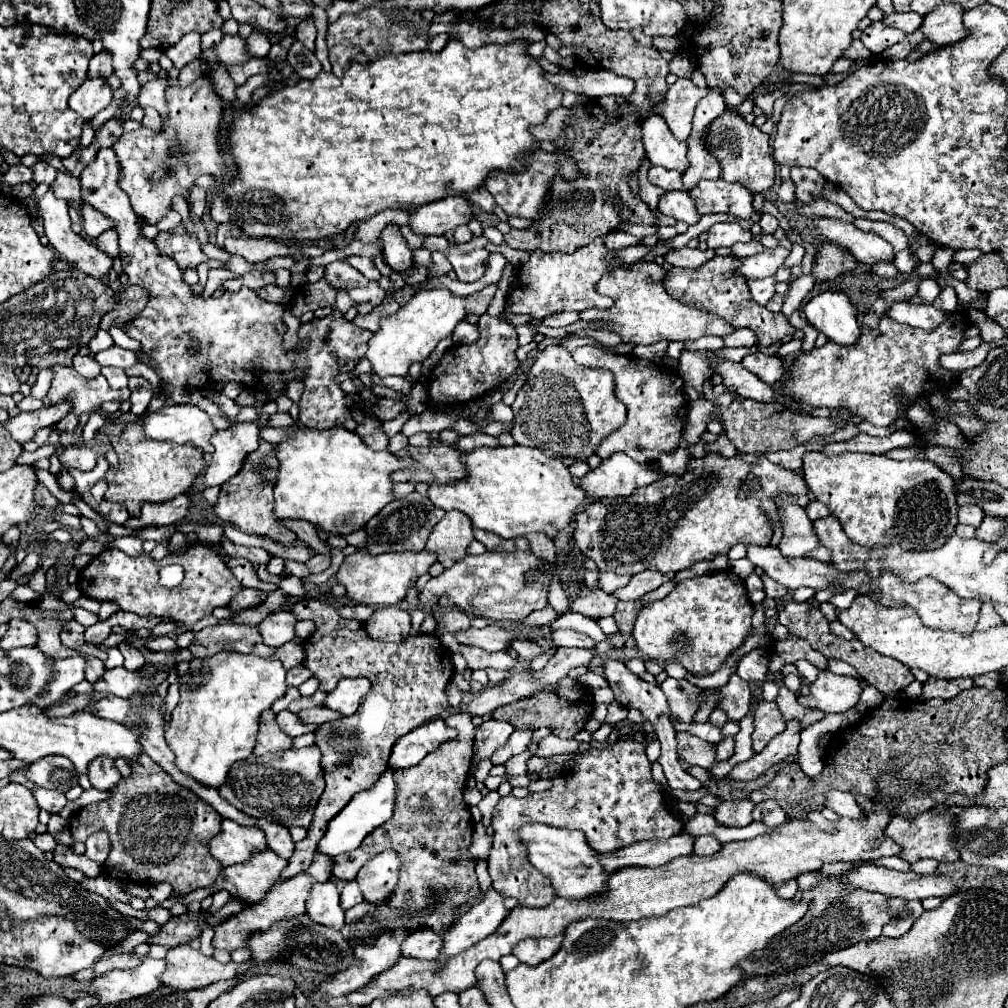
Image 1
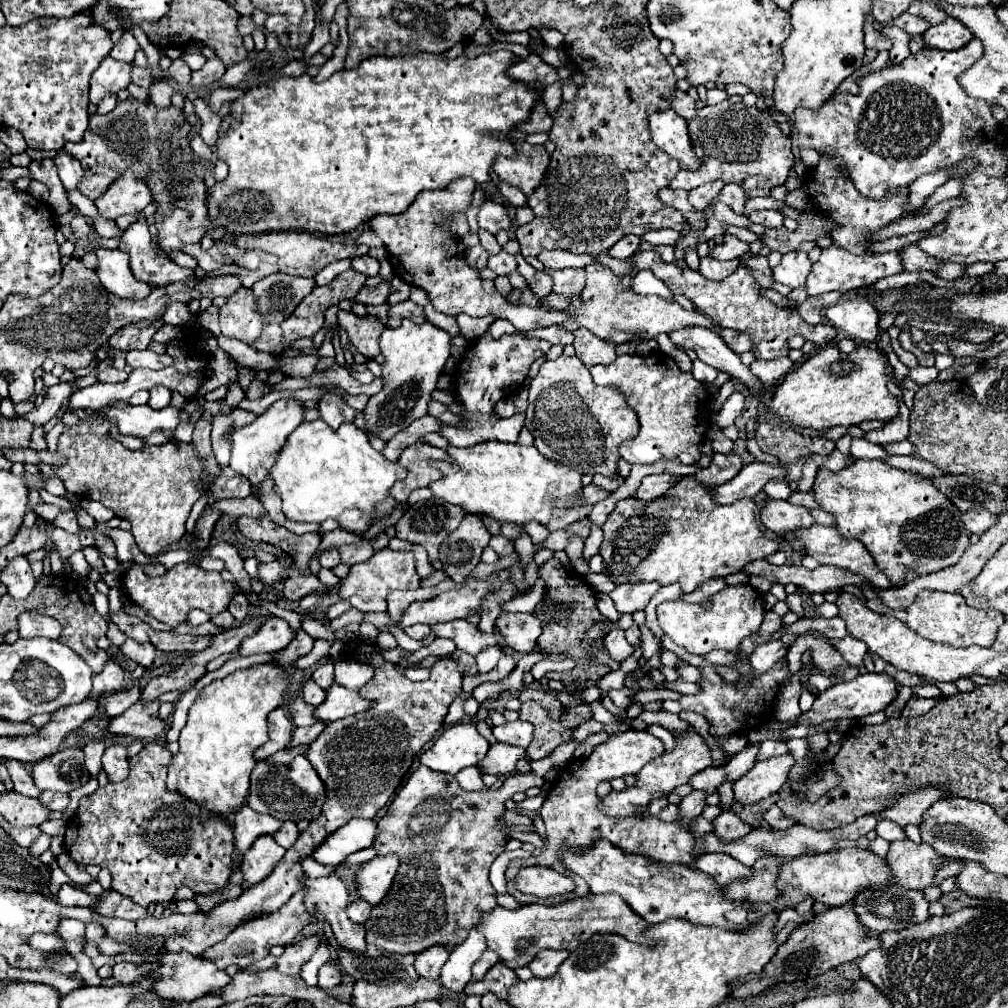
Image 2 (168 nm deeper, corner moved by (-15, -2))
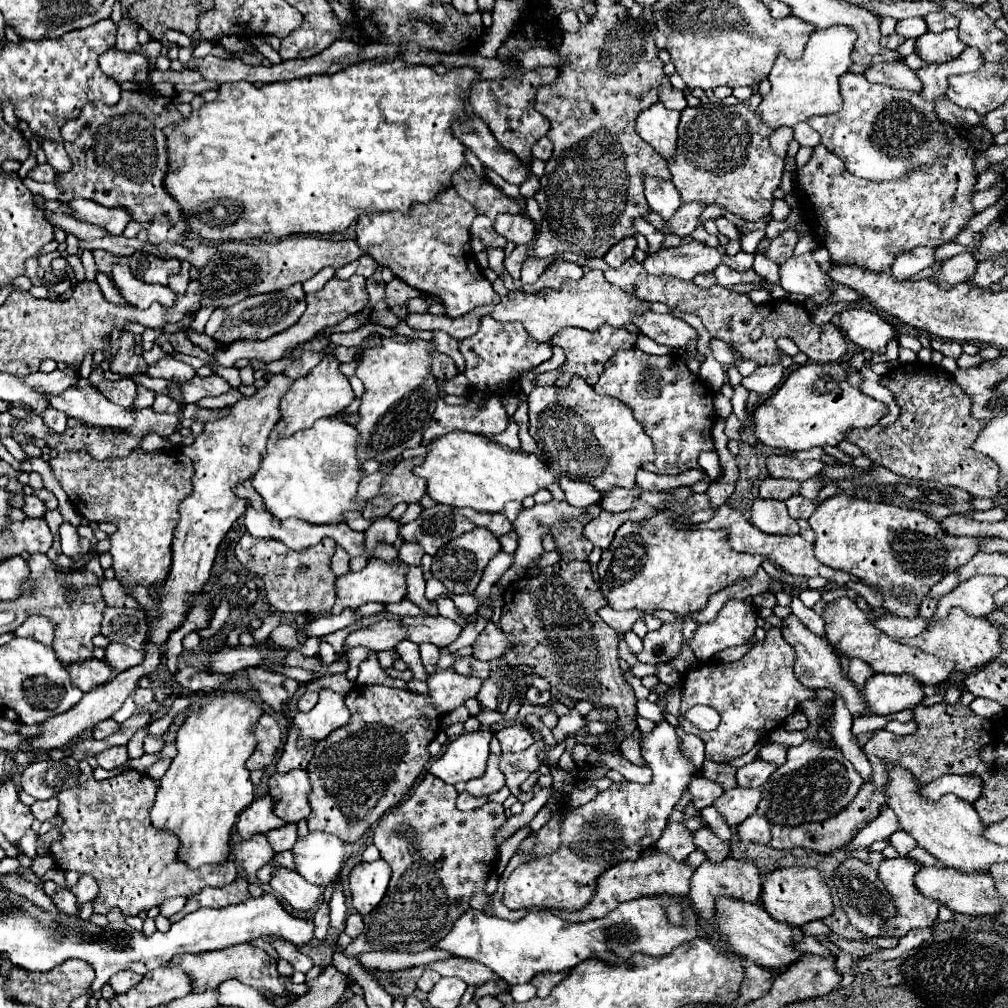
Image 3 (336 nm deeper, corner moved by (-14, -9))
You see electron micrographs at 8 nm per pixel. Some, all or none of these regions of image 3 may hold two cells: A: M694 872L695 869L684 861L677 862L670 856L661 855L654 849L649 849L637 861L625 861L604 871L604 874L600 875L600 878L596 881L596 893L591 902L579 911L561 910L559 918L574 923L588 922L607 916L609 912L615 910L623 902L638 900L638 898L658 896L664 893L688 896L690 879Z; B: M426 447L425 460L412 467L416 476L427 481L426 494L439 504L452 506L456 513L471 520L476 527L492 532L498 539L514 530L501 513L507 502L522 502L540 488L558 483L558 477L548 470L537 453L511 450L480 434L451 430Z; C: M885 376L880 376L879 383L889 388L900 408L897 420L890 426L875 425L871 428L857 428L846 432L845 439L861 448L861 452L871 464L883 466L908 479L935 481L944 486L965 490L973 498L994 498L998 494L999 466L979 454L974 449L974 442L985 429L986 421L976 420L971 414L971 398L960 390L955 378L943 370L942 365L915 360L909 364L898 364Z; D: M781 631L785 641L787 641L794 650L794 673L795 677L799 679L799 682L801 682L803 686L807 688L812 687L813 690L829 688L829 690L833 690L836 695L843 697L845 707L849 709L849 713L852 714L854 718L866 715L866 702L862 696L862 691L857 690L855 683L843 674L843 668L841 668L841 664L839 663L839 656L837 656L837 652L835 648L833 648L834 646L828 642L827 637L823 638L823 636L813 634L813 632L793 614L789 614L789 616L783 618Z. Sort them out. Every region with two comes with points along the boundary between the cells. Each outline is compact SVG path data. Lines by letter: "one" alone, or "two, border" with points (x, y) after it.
A: one
B: two, border (453, 508), (467, 506), (480, 512), (500, 513)
C: one
D: one

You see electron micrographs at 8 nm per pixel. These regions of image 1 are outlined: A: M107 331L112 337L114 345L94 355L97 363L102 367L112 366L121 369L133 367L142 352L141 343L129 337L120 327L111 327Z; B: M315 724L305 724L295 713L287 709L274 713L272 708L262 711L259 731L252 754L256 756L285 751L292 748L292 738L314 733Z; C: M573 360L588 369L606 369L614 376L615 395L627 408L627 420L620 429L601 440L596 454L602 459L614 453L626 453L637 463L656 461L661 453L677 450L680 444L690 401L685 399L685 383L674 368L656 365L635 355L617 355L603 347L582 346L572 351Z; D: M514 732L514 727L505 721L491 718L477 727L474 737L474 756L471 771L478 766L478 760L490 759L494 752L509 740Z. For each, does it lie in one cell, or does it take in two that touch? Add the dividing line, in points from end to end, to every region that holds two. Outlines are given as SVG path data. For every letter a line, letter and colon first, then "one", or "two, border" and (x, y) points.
A: two, border (114, 345), (116, 344), (122, 348), (139, 353)
B: two, border (276, 714), (276, 723), (291, 738)
C: one
D: one

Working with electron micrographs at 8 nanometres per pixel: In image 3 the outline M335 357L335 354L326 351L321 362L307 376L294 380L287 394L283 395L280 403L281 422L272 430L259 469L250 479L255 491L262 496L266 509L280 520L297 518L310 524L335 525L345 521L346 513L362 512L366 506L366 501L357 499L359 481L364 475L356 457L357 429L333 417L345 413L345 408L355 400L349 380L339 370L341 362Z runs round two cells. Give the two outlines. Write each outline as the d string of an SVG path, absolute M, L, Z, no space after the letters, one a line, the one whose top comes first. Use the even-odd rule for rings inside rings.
M328 351L323 354L321 362L301 378L291 384L287 394L283 395L280 403L281 422L283 423L282 435L287 436L314 426L320 418L333 417L345 413L345 408L355 400L355 394L345 374L339 370L341 362L335 354Z
M327 417L316 420L314 426L299 430L294 434L283 436L283 423L276 424L268 438L266 450L262 454L259 469L253 475L252 482L255 491L262 496L266 509L280 520L297 518L310 524L335 525L344 522L346 513L362 512L366 501L357 499L358 485L364 472L358 467L356 457L357 429L355 426L339 420L339 418Z

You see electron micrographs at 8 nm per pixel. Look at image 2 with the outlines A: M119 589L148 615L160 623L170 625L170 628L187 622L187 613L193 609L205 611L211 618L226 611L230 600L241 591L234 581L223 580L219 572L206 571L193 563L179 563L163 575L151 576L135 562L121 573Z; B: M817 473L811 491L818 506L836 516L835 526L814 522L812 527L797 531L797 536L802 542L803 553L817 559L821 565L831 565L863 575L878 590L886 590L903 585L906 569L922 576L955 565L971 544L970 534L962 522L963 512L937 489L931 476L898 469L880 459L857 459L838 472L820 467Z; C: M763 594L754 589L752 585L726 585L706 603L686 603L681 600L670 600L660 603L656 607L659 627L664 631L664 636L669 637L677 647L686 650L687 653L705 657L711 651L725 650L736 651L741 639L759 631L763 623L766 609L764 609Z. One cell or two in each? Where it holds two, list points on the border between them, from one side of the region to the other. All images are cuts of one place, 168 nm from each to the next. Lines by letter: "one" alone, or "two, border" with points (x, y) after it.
A: one
B: two, border (835, 525), (845, 536), (855, 537), (869, 552), (878, 568), (897, 585)
C: one

